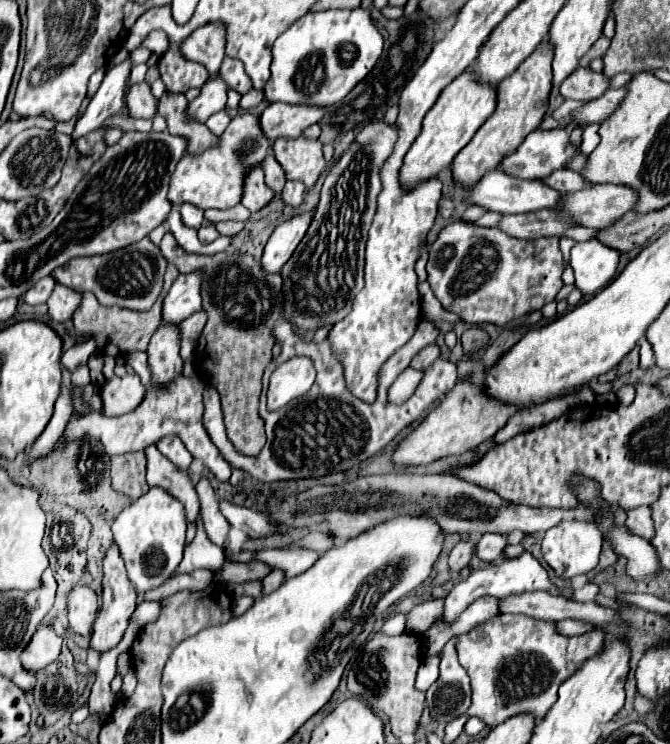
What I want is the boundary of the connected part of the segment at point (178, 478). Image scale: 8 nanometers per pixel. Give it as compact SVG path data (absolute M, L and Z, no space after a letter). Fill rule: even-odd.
M148 446L144 452L148 458L148 476L146 476L148 486L164 486L168 494L174 494L174 498L184 504L188 522L196 522L200 504L198 504L198 494L194 490L190 476L178 470L170 460L166 460L156 450L156 446Z

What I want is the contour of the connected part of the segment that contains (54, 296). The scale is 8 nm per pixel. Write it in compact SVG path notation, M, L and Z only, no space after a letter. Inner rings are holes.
M56 286L50 294L50 298L46 300L46 306L48 306L48 314L52 320L56 322L66 322L72 318L74 310L78 308L80 304L80 296L82 294L76 294L74 290L66 288L66 286Z

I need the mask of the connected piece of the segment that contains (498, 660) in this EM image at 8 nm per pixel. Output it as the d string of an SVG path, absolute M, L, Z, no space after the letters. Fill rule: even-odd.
M498 614L472 628L468 634L458 636L458 662L472 682L470 716L478 716L490 728L524 712L532 714L536 722L542 720L556 702L558 686L570 678L586 658L600 652L604 636L606 634L600 630L574 638L560 636L556 632L556 622L522 614Z

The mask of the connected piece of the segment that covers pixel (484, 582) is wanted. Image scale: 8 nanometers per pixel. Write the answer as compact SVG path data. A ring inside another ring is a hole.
M522 552L518 558L510 558L510 560L500 560L498 566L496 562L494 564L488 564L486 568L482 570L476 570L476 572L470 572L470 576L466 580L460 580L452 590L450 594L446 596L444 600L444 618L446 620L454 620L458 618L458 614L462 610L466 610L476 598L480 596L494 596L494 598L504 598L504 596L510 596L510 594L518 594L518 592L532 592L532 590L548 590L552 584L548 580L548 574L546 570L540 566L540 562L528 554L528 552Z

